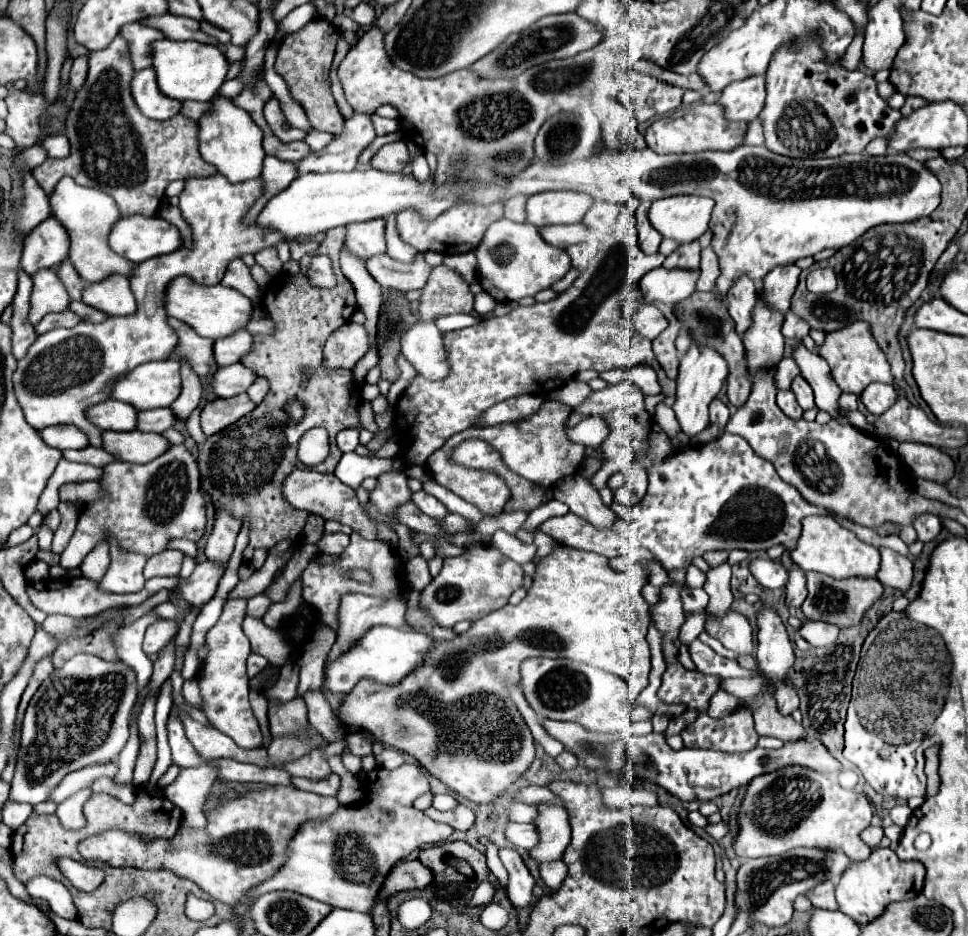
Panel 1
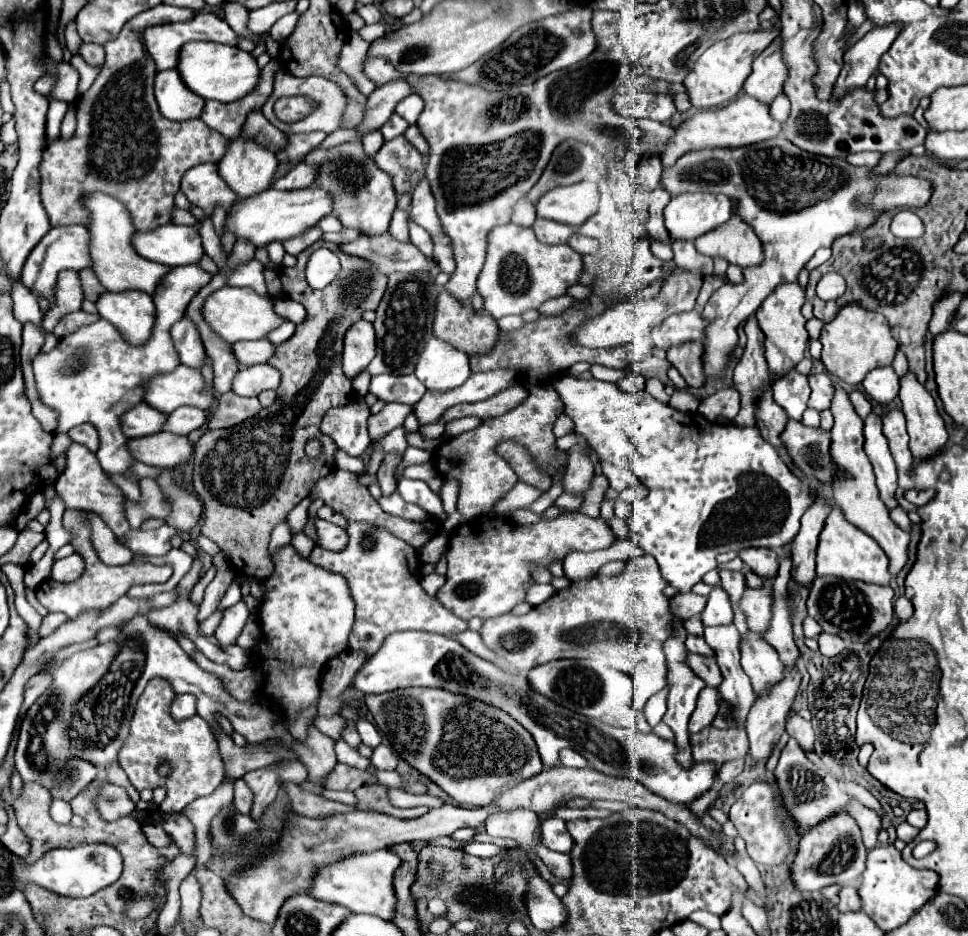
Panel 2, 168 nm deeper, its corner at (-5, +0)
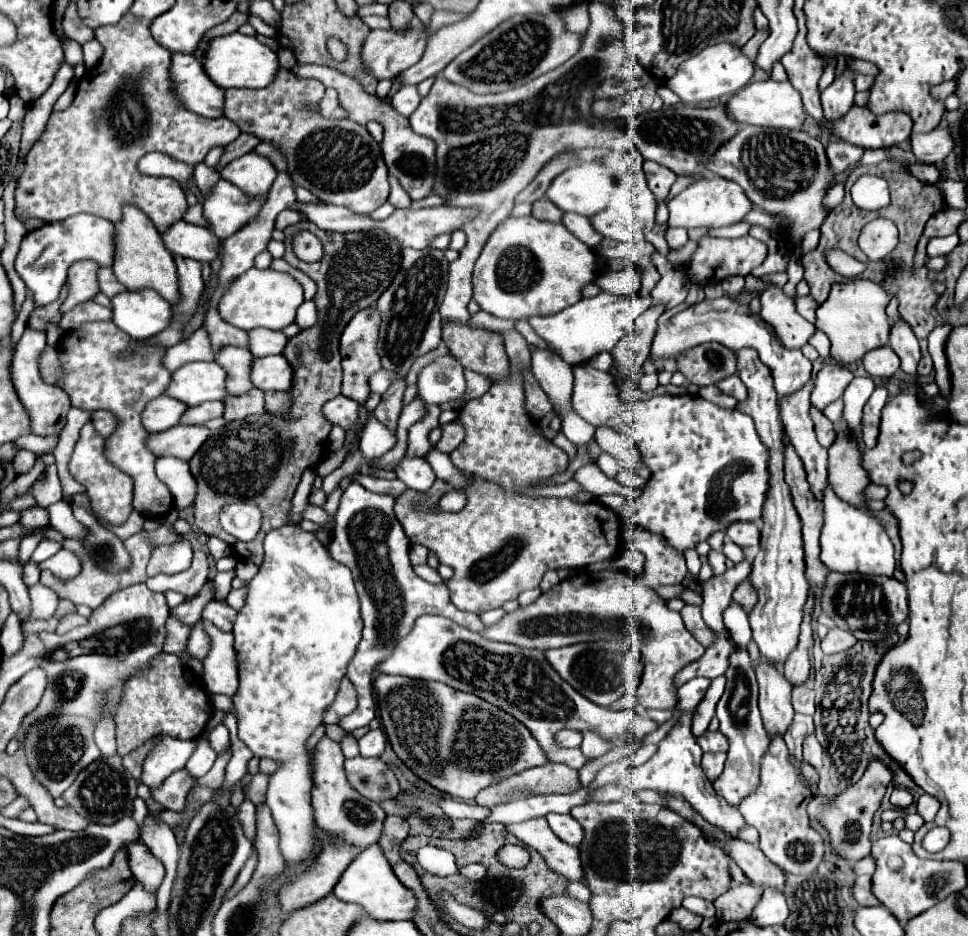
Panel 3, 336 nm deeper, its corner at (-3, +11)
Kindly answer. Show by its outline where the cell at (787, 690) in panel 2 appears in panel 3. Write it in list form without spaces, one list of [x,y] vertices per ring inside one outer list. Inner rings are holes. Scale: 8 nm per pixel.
[[[772,737],[772,745],[760,763],[760,785],[754,795],[740,803],[738,811],[744,815],[748,825],[758,829],[760,851],[774,865],[792,875],[810,875],[810,871],[816,871],[826,853],[826,843],[822,835],[810,827],[810,817],[806,813],[812,799],[812,787],[794,765],[784,739]]]

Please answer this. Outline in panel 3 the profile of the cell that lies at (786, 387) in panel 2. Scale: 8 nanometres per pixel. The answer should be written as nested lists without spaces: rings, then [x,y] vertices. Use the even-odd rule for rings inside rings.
[[[730,297],[722,299],[704,299],[702,303],[688,305],[680,303],[670,311],[664,311],[658,319],[658,329],[650,347],[650,357],[654,361],[662,359],[676,359],[680,353],[708,343],[708,341],[718,341],[726,345],[732,351],[738,351],[742,347],[754,347],[760,355],[760,361],[772,369],[774,385],[778,395],[790,395],[798,391],[808,379],[812,371],[812,363],[802,355],[800,349],[786,351],[782,343],[778,343],[778,337],[774,335],[774,329],[768,323],[760,321],[760,315],[750,313],[746,303],[738,303]]]

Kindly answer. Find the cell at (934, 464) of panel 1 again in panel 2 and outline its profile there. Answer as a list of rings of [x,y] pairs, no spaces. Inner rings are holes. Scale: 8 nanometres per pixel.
[[[912,372],[900,380],[900,400],[908,424],[912,456],[916,462],[920,462],[920,458],[932,458],[936,450],[944,448],[948,432],[932,396],[922,384],[918,384]]]

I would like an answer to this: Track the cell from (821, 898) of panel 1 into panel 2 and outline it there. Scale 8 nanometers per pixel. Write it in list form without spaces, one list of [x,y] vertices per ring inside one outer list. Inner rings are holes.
[[[842,886],[838,892],[838,910],[840,912],[854,912],[860,910],[860,898],[854,886]]]

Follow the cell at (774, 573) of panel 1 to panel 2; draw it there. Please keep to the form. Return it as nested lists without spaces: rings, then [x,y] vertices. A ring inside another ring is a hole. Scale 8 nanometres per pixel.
[[[740,550],[740,558],[746,560],[746,566],[760,578],[768,578],[768,574],[778,574],[778,556],[774,550]]]

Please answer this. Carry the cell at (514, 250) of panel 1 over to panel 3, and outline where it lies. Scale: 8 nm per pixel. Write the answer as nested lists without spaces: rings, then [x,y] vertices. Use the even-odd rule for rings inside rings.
[[[508,217],[498,229],[490,235],[484,245],[472,277],[474,301],[488,313],[500,319],[530,319],[534,315],[554,315],[582,297],[582,289],[590,285],[600,275],[600,263],[594,249],[584,245],[574,237],[562,223],[546,223],[540,219],[528,217]]]

